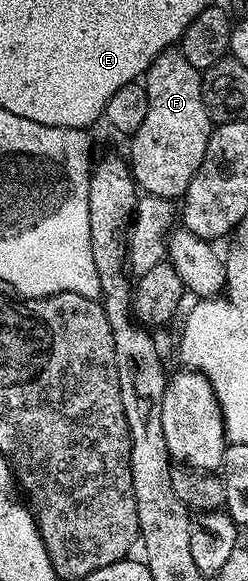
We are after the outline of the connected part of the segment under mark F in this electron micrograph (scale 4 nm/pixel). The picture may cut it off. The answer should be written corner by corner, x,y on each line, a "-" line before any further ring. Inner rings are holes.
173,47
158,54
142,78
148,106
142,127
130,137
130,164
132,178
147,196
183,198
190,187
190,179
194,179
198,167
202,167
214,122
202,99
201,76
201,70
186,63
179,48

